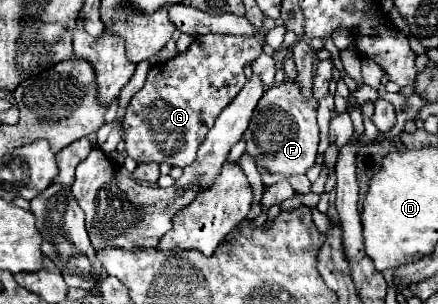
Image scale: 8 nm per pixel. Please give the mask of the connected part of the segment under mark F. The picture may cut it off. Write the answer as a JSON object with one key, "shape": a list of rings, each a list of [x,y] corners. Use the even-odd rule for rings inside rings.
{"shape":[[[284,82],[268,88],[252,114],[244,142],[246,154],[256,160],[258,168],[286,178],[306,174],[314,166],[318,154],[316,104],[306,100],[294,82]]]}

